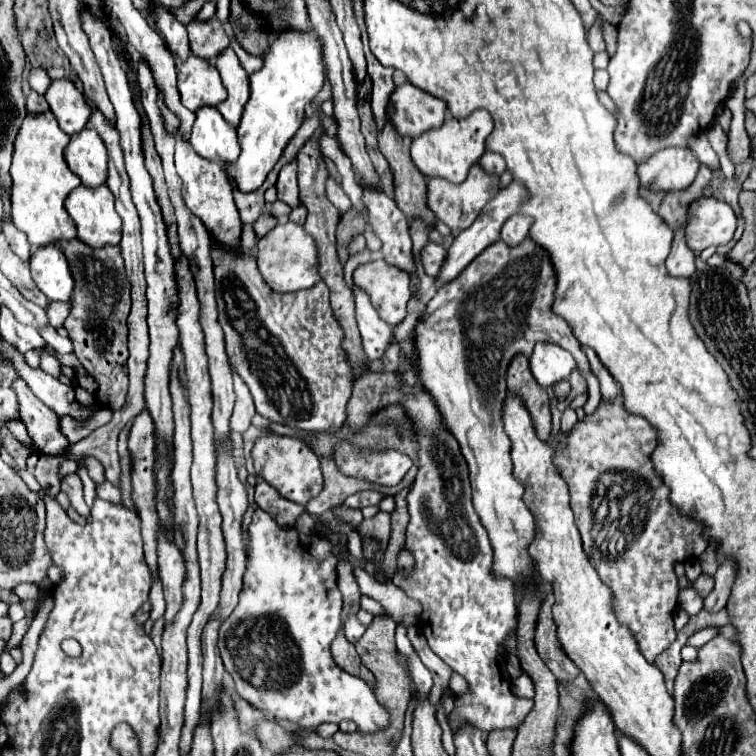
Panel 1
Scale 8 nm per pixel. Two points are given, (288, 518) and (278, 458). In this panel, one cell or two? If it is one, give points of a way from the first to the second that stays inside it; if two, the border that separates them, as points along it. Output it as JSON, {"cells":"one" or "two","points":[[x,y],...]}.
{"cells":"two","points":[[258,479],[272,485],[284,499],[305,506]]}

